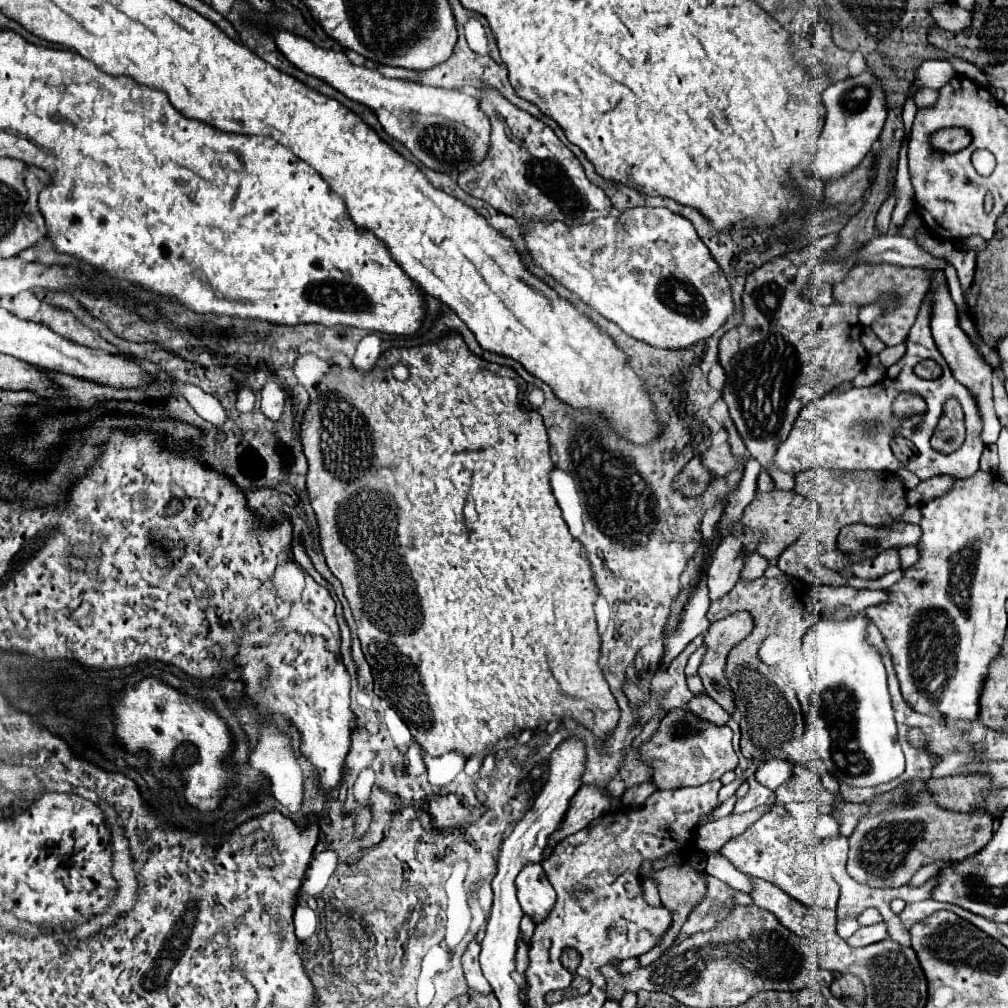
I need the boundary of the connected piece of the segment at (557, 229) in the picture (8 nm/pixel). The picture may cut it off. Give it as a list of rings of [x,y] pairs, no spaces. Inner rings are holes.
[[[638,206],[628,208],[618,216],[596,218],[590,224],[574,226],[560,220],[530,220],[522,222],[522,238],[528,256],[536,266],[606,320],[618,324],[628,336],[656,348],[686,348],[710,338],[734,310],[728,282],[706,244],[698,238],[692,222],[668,208]]]

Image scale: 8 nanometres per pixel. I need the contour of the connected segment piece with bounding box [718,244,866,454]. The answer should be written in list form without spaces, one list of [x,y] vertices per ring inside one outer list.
[[[816,244],[772,258],[754,270],[744,284],[742,322],[740,326],[728,330],[718,344],[718,360],[726,372],[722,400],[728,404],[736,430],[746,442],[750,454],[752,442],[782,442],[790,434],[798,412],[806,404],[830,392],[838,384],[852,380],[866,366],[866,350],[860,342],[862,324],[858,322],[856,302],[846,302],[842,294],[834,294],[834,304],[829,306],[804,298],[804,292],[814,284],[810,278],[810,252],[814,250],[818,250]]]

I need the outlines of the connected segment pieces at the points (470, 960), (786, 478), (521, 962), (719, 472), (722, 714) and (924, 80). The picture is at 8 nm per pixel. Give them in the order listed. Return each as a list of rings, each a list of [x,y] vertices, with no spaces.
[[[474,938],[474,940],[468,944],[468,948],[466,948],[464,956],[462,956],[462,966],[464,966],[464,974],[466,974],[466,982],[468,982],[470,990],[472,990],[472,992],[486,994],[486,992],[492,990],[492,986],[486,982],[486,978],[484,978],[484,974],[482,974],[478,956],[480,956],[480,942]]]
[[[770,470],[770,476],[778,490],[793,490],[795,486],[794,474],[778,474],[778,470]]]
[[[520,938],[518,952],[516,952],[516,970],[520,972],[520,986],[524,986],[524,970],[528,966],[528,944]]]
[[[728,443],[720,444],[720,446],[710,446],[700,458],[702,458],[702,464],[710,472],[714,472],[716,476],[726,476],[736,466],[736,460],[730,454],[730,446],[728,446]]]
[[[694,694],[692,700],[688,702],[688,708],[694,714],[698,714],[700,718],[706,718],[708,722],[714,722],[714,724],[726,724],[728,722],[726,710],[708,694]]]
[[[926,60],[922,62],[922,66],[916,72],[916,78],[912,82],[912,88],[924,88],[924,86],[934,86],[940,88],[944,84],[948,84],[948,80],[956,74],[956,70],[952,68],[950,62],[946,60]]]

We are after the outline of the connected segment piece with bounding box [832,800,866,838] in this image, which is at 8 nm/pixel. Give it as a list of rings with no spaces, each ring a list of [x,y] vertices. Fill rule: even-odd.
[[[836,802],[834,810],[832,810],[832,818],[836,818],[836,822],[840,824],[840,834],[842,836],[850,836],[854,826],[858,824],[858,818],[866,812],[866,806],[862,804],[852,804],[852,802]]]

